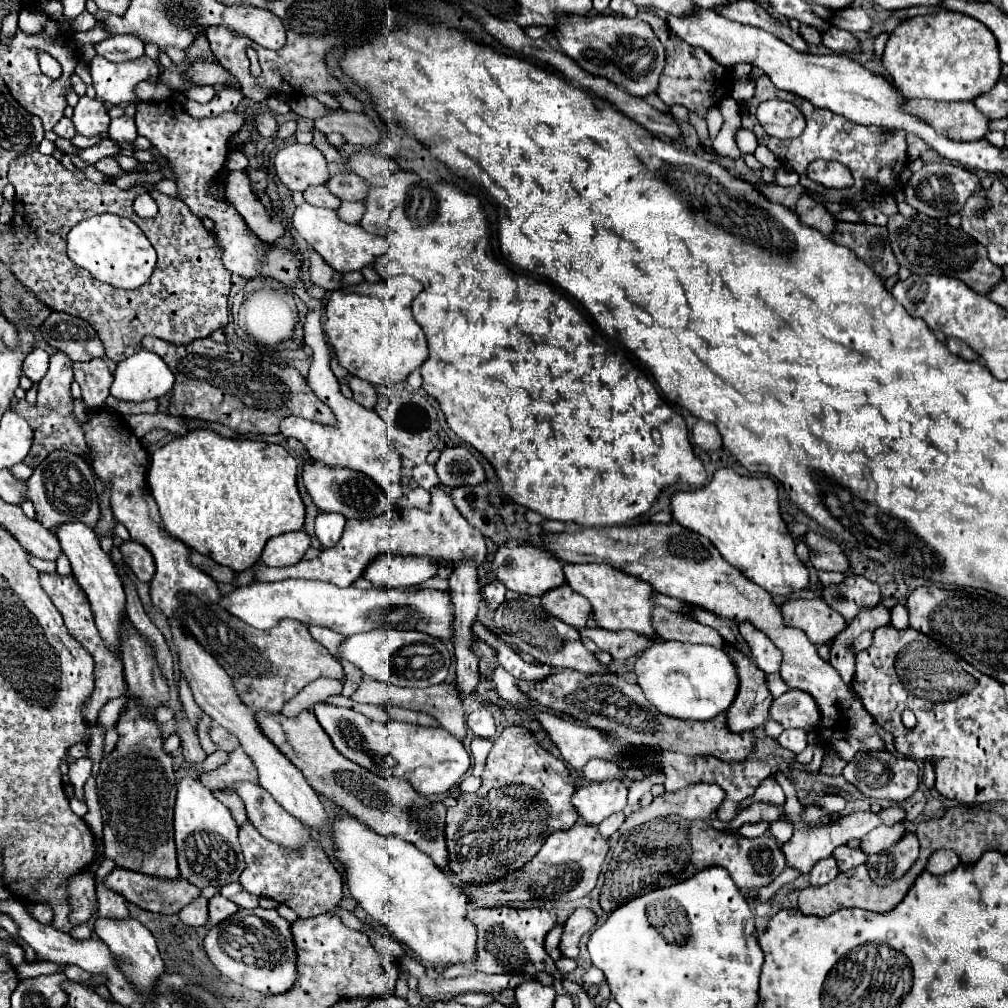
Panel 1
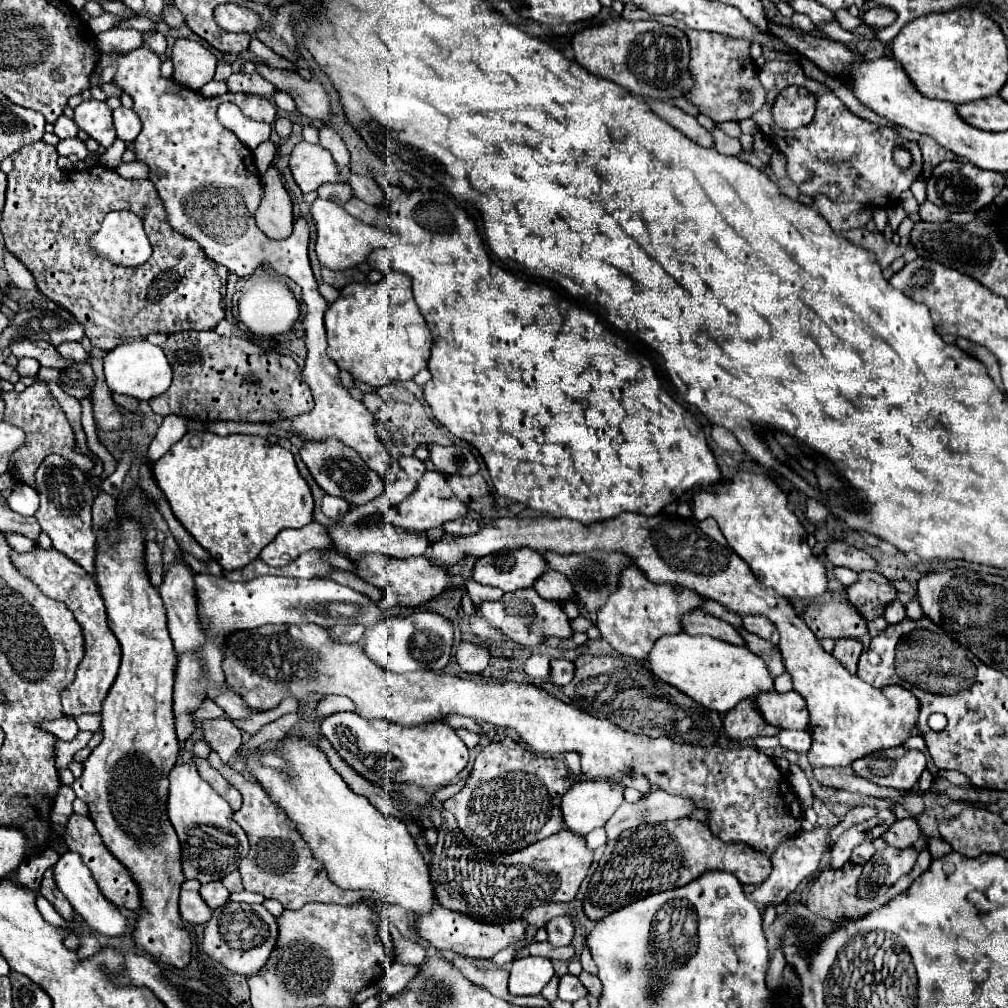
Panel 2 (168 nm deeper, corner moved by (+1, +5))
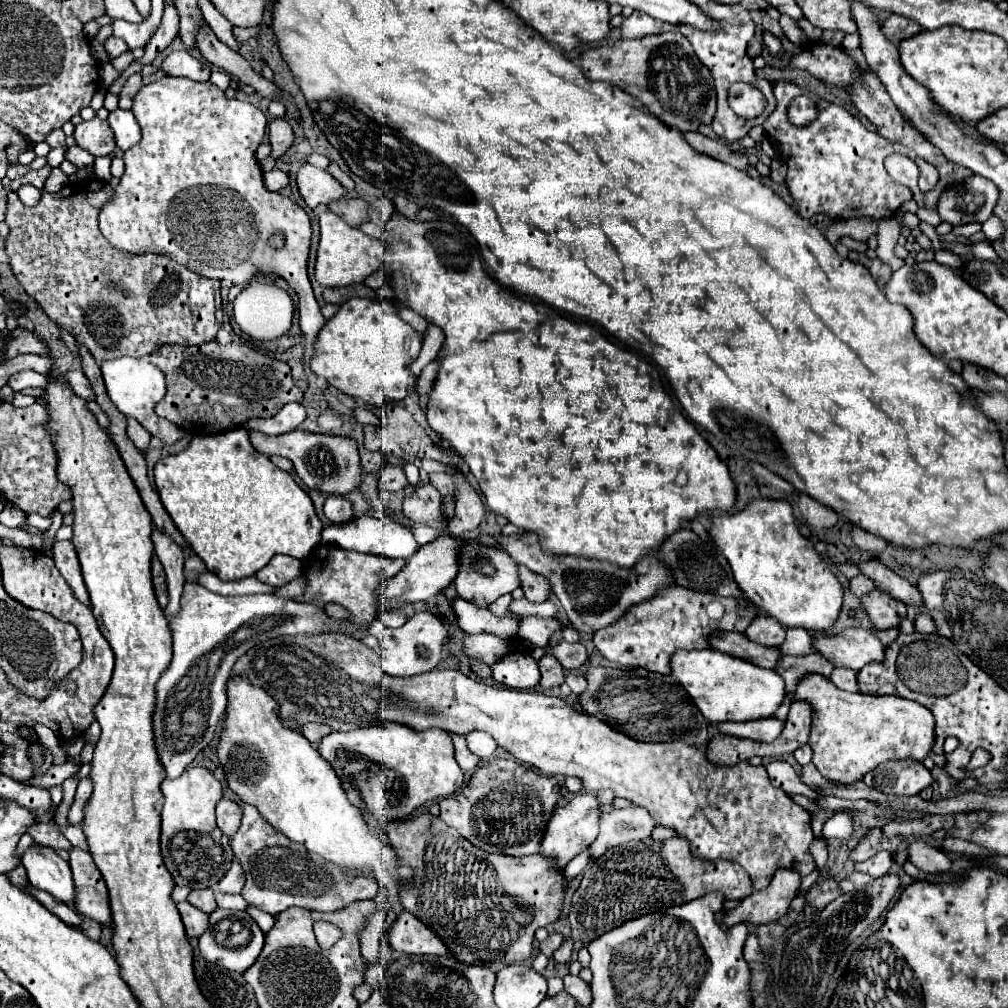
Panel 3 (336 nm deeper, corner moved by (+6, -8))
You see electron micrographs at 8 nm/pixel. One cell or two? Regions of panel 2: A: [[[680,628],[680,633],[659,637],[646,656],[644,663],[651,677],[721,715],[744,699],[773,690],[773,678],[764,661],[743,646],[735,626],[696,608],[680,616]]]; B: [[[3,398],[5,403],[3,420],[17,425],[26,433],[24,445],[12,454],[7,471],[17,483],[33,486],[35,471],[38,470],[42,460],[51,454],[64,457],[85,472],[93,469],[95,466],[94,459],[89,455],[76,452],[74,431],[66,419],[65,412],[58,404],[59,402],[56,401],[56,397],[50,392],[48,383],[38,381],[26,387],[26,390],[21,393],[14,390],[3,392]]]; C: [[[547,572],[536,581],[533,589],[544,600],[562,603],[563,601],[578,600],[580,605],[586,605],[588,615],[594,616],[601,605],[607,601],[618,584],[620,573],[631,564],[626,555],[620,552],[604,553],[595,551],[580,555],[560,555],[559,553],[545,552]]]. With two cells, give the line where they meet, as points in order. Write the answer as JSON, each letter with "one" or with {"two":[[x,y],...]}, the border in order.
{"A":{"two":[[681,632],[683,631],[691,635],[708,634],[726,642],[742,646]]},"B":"one","C":{"two":[[547,568],[556,570],[569,581],[577,599]]}}

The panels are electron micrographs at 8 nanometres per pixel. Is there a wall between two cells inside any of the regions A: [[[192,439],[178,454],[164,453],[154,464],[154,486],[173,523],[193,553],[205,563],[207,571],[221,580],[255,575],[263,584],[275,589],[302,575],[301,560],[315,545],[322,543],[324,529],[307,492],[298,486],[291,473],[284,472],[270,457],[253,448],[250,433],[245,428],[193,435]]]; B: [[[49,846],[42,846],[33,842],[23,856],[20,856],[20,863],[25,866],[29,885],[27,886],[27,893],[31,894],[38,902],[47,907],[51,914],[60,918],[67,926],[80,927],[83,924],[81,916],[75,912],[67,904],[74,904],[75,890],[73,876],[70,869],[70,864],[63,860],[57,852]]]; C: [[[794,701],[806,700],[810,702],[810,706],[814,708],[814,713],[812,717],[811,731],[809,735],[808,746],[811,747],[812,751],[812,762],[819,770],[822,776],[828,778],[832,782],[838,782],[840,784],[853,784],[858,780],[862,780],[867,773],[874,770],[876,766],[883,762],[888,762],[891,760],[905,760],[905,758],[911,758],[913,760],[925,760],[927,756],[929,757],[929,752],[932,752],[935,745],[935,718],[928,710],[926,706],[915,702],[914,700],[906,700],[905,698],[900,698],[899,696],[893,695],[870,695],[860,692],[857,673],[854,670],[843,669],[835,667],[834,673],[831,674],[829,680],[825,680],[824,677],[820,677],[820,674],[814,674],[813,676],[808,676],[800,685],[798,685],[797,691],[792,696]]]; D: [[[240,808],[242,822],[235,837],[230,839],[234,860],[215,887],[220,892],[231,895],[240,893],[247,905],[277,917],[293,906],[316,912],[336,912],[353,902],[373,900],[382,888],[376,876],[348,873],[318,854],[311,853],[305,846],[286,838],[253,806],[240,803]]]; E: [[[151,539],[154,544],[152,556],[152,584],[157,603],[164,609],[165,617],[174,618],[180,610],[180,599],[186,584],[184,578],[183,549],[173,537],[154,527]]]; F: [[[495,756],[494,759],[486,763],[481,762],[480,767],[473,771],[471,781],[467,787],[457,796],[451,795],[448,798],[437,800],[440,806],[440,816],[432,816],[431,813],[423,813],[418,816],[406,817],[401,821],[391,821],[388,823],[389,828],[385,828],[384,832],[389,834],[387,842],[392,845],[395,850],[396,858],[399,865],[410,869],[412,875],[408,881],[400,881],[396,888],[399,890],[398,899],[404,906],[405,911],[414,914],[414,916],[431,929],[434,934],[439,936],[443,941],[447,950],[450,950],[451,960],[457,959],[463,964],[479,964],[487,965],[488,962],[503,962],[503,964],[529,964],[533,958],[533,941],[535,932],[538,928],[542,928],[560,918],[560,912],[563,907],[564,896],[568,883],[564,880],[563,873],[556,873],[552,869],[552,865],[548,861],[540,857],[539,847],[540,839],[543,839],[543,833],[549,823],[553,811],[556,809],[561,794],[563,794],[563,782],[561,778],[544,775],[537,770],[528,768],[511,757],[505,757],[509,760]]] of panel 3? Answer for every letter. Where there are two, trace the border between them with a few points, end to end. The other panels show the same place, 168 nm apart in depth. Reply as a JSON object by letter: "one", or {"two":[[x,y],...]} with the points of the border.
{"A":{"two":[[300,561],[291,555],[278,553],[253,574]]},"B":{"two":[[30,882],[34,887],[39,887],[66,904]]},"C":{"two":[[828,680],[841,690],[859,691]]},"D":{"two":[[234,857],[239,861],[245,879],[240,893]]},"E":{"two":[[154,555],[158,558],[165,575],[168,603],[164,609]]},"F":{"two":[[437,817],[479,848],[516,856],[537,854]]}}

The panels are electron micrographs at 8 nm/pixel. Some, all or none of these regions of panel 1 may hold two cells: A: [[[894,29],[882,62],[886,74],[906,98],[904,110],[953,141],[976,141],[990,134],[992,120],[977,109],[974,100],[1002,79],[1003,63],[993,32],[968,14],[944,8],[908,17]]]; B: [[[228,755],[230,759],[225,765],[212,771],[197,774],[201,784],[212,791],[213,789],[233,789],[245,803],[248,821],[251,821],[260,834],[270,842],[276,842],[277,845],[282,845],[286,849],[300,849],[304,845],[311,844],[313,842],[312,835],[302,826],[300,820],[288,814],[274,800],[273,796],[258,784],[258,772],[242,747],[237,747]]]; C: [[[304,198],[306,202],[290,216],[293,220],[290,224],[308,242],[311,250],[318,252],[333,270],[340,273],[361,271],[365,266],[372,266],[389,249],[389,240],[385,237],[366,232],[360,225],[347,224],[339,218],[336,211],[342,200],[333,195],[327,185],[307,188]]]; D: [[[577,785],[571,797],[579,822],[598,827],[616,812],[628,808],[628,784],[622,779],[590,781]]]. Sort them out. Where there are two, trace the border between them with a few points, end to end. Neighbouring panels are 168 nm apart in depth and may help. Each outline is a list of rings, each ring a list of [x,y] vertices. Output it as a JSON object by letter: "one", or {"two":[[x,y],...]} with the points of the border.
{"A":{"two":[[906,99],[928,98],[937,101],[973,101]]},"B":{"two":[[257,783],[248,780],[238,780],[232,788]]},"C":{"two":[[306,202],[321,206],[336,210]]},"D":"one"}

